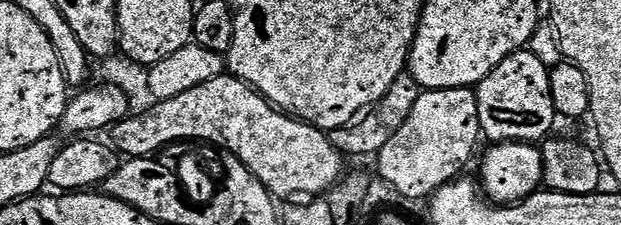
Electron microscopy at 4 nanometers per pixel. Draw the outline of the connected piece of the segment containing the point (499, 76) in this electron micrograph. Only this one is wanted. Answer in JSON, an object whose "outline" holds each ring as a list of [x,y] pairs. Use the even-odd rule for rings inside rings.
{"outline":[[[521,49],[506,57],[501,64],[482,80],[475,88],[476,100],[478,101],[478,117],[480,129],[485,136],[492,141],[540,141],[549,134],[548,131],[558,122],[558,116],[554,109],[554,101],[550,97],[549,67],[542,65],[538,57],[530,49]]]}

